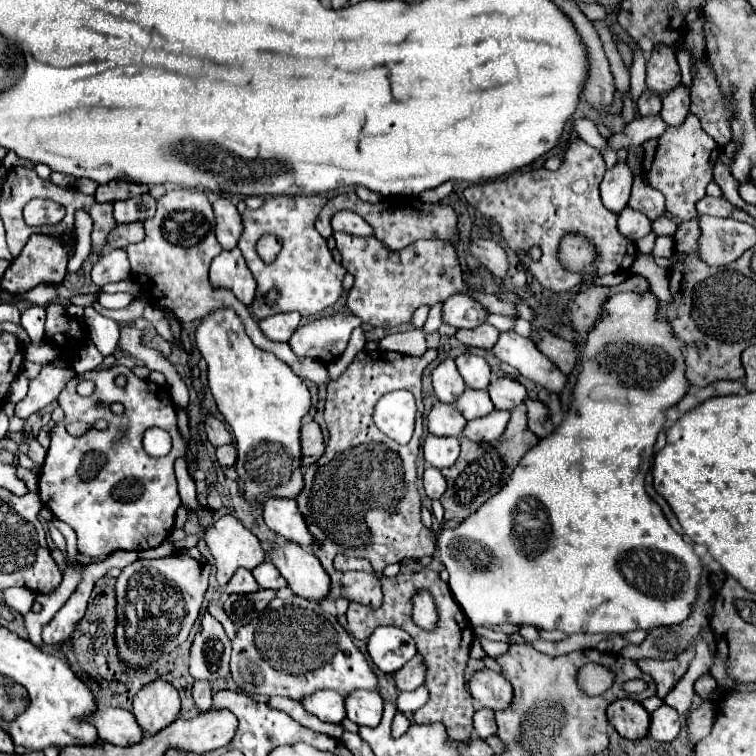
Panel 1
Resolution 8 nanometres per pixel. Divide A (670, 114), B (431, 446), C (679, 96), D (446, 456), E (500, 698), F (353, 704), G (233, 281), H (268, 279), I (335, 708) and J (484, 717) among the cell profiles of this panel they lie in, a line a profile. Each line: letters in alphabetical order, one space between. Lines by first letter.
A C
B D
E
F
G
H
I
J

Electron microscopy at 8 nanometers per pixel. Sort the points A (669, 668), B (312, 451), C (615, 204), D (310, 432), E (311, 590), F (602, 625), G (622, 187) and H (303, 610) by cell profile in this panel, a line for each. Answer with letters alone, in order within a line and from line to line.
A
B D
C G
E
F
H

